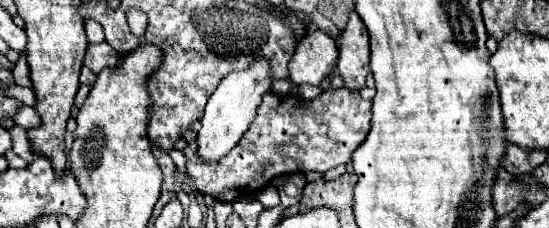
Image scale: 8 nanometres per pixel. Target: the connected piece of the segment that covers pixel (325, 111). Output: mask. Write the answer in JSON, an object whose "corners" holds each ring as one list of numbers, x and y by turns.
{"corners":[[348,87,322,91,312,101,306,101,306,99,302,101,298,95,294,97,294,95,266,93,250,129,242,135,238,145,220,161,208,163,208,161,200,159,196,155,198,153,196,139,188,141,186,149,182,151,186,155,186,171,202,195,212,195,214,199,218,199,222,203,232,203,236,199,244,199,244,197,252,195,254,191,260,191,272,179,286,175,286,173,294,173,294,171,322,171,324,173,332,167,346,165,352,161,352,153,364,143,364,139,370,131,370,107,372,107,372,101,362,99,358,91,350,91]]}

